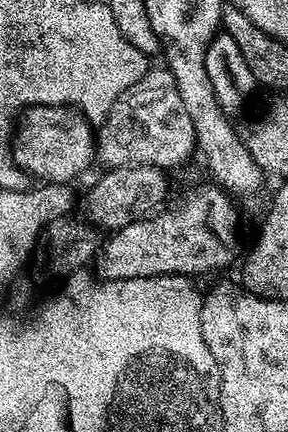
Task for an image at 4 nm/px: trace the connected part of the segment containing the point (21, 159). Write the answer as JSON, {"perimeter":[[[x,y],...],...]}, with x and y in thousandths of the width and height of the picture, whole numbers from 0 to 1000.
{"perimeter":[[[111,245],[101,248],[73,266],[69,273],[69,289],[59,294],[56,301],[56,347],[63,338],[63,366],[56,356],[56,375],[66,387],[83,389],[90,384],[87,400],[94,405],[104,403],[149,403],[153,410],[160,410],[156,419],[174,426],[229,426],[240,424],[247,417],[240,412],[257,412],[267,407],[267,403],[285,403],[295,398],[299,391],[313,384],[313,373],[323,377],[333,366],[333,310],[330,303],[319,299],[316,285],[306,280],[295,264],[274,259],[267,252],[247,250],[240,245]]]}

